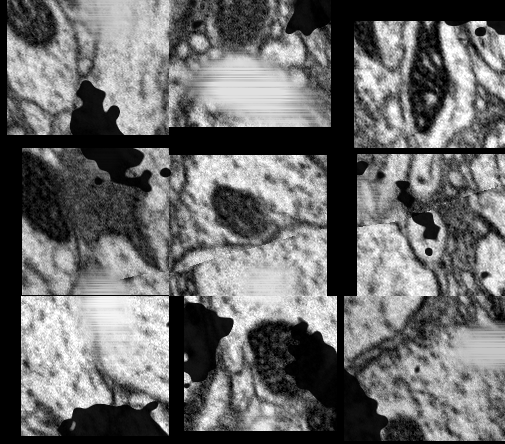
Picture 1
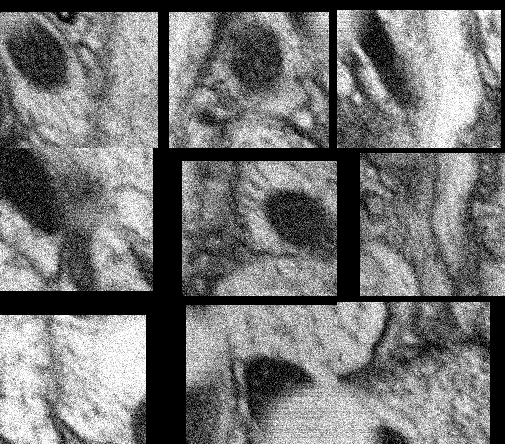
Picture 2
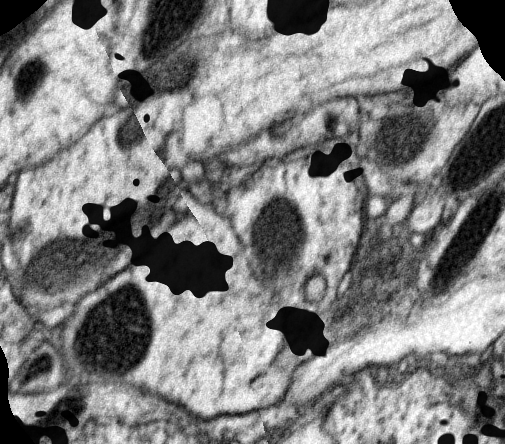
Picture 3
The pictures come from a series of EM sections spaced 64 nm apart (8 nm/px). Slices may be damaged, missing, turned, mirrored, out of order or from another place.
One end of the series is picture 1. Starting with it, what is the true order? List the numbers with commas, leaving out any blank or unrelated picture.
1, 2, 3

